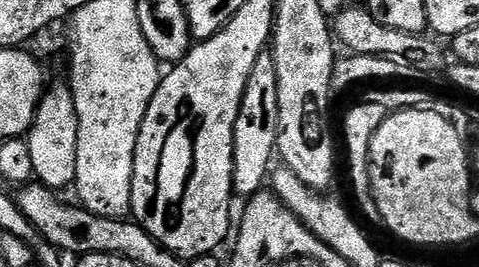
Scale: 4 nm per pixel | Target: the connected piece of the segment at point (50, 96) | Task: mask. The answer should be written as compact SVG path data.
M66 84L55 85L44 92L35 112L35 121L25 138L32 155L33 173L38 184L56 191L74 186L77 167L77 107Z

